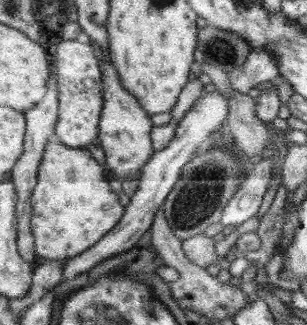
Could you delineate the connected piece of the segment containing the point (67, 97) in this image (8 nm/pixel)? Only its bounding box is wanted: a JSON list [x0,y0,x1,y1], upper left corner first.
[54,39,104,148]

